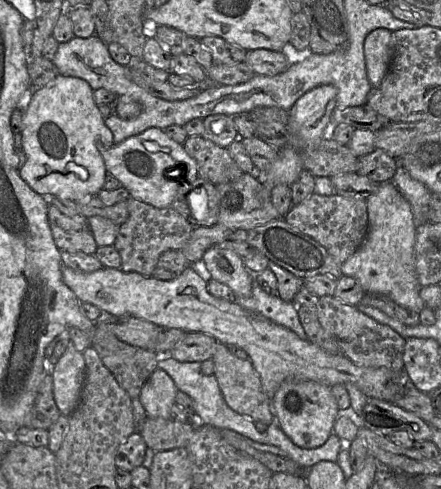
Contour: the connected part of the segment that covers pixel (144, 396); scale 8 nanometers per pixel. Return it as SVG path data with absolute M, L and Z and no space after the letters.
M157 368L143 385L139 396L147 416L171 418L177 391L173 379L164 370Z

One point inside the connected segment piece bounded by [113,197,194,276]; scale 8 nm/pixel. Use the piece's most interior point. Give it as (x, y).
(148, 232)

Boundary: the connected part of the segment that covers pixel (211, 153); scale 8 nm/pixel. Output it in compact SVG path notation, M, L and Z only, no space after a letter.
M188 136L183 146L196 160L199 177L215 186L235 181L244 174L227 148L219 147L203 136Z

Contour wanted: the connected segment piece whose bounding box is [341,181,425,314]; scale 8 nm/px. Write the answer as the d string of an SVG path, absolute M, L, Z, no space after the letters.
M393 181L381 183L367 198L368 232L358 250L342 264L343 276L355 278L366 293L388 296L418 314L425 308L414 266L416 224L410 203Z

